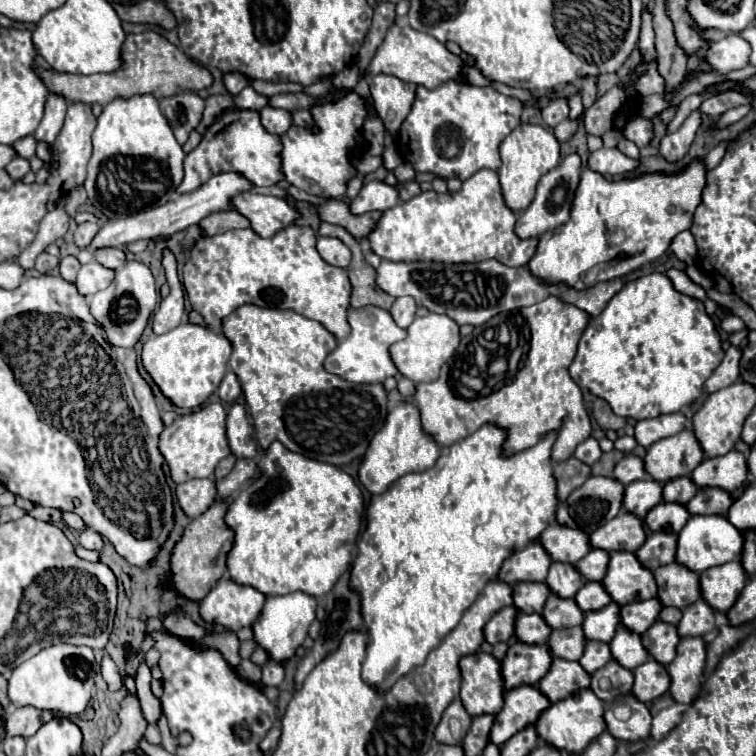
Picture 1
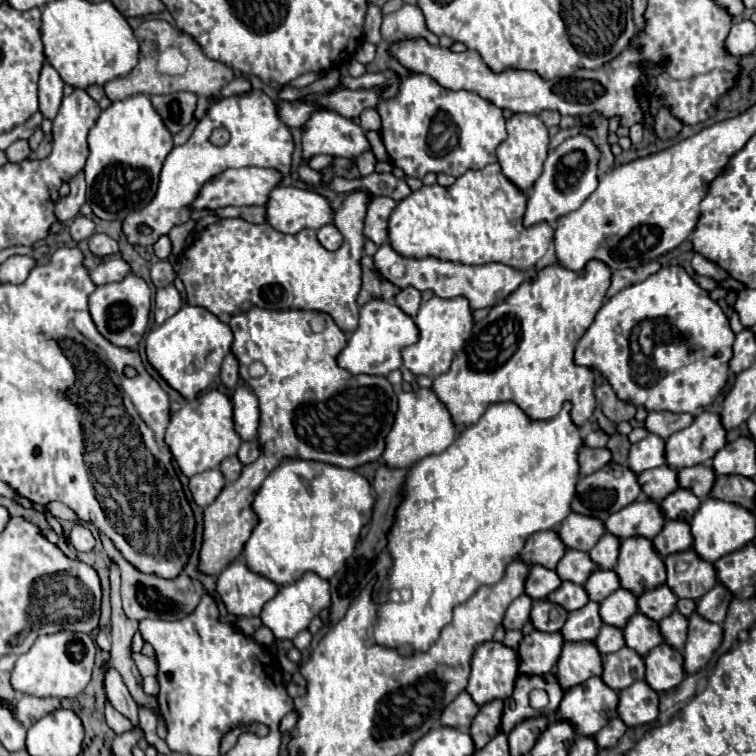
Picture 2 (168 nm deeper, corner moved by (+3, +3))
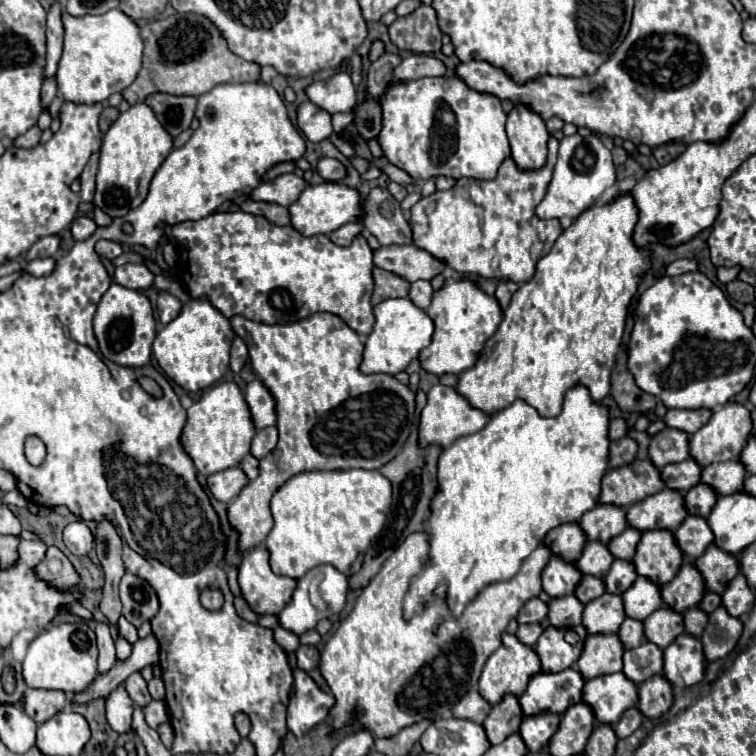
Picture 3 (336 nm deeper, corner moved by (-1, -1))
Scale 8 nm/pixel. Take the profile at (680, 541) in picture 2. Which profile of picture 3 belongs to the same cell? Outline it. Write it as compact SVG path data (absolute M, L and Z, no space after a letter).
M688 516L674 532L674 536L682 552L692 560L700 558L700 554L704 554L704 550L712 544L712 530L700 516Z

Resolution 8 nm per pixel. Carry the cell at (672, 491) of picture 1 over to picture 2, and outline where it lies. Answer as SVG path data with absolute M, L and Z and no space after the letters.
M708 464L684 468L684 470L678 470L678 486L684 490L690 490L696 498L704 500L714 484L714 476L716 474Z

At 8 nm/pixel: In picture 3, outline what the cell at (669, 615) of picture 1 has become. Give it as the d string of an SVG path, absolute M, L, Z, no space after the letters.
M706 592L704 594L704 598L702 598L702 602L700 602L700 608L704 610L704 612L712 612L712 610L716 610L718 606L722 604L722 598L720 598L720 594L712 594L712 592Z

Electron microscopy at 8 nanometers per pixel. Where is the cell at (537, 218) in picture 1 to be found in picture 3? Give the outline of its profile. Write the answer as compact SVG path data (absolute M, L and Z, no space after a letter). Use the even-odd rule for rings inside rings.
M580 134L564 136L560 140L558 162L554 166L552 182L548 186L548 192L546 192L544 200L536 206L536 214L540 218L560 220L561 226L565 230L574 222L574 218L578 214L582 214L586 208L608 203L617 191L631 189L642 175L643 173L639 172L626 179L616 181L614 184L616 168L612 164L612 154L602 144L602 140L598 136L586 136L586 138L582 138ZM612 184L614 185L612 186ZM600 194L602 195L600 196Z

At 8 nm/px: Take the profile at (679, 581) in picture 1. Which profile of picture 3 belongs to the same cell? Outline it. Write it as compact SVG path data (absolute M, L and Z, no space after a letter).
M710 544L704 556L694 560L696 568L702 572L706 580L706 588L710 592L722 594L728 586L728 582L740 572L740 562L734 554L724 554L718 546Z

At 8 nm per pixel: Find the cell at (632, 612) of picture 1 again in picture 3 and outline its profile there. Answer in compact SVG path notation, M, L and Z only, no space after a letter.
M686 560L676 578L668 582L668 586L662 586L662 598L666 606L674 608L676 612L698 606L704 592L704 578L700 578L700 570L692 566L692 560Z

